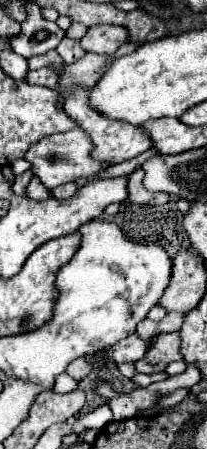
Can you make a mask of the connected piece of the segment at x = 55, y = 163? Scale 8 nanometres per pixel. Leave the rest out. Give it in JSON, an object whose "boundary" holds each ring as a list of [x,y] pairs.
{"boundary":[[[72,128],[70,132],[54,134],[54,136],[46,136],[46,138],[38,140],[38,144],[32,144],[32,148],[28,148],[24,160],[28,160],[32,164],[32,168],[30,168],[32,174],[38,176],[40,182],[48,190],[54,190],[60,184],[72,182],[76,178],[92,178],[102,168],[108,168],[108,164],[96,162],[94,158],[90,158],[90,152],[92,152],[92,142],[90,142],[88,134],[80,128]]]}

